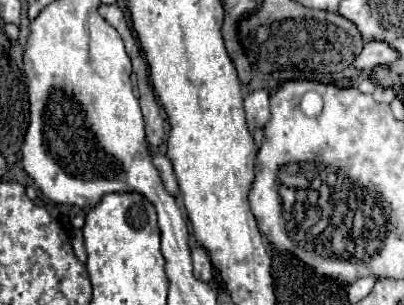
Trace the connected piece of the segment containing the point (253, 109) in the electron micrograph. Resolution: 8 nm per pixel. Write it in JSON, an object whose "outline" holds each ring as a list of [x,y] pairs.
{"outline":[[[265,89],[253,91],[245,97],[245,113],[247,113],[247,123],[249,129],[263,129],[271,117],[269,111],[269,93]]]}

